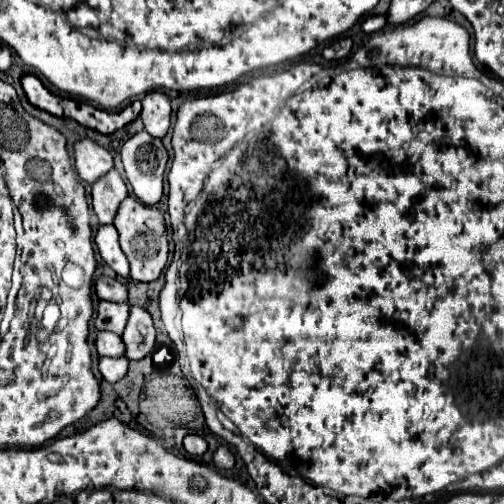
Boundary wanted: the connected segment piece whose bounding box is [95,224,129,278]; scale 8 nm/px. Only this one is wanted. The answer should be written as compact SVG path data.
M109 224L109 226L99 226L97 230L97 236L95 236L95 244L99 248L99 254L101 258L123 278L129 276L129 264L125 260L125 254L119 246L119 240L117 240L117 230Z

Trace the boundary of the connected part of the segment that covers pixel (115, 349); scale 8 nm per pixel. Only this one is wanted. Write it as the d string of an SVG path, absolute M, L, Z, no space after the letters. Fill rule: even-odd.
M97 332L95 348L99 356L123 356L125 352L125 344L121 342L121 336L113 332Z

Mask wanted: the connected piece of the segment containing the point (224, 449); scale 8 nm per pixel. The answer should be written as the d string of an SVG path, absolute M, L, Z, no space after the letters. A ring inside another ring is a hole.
M221 444L221 446L215 450L215 454L213 454L213 464L215 464L219 470L229 470L229 468L233 468L235 456L233 456L233 452L229 450L229 446Z

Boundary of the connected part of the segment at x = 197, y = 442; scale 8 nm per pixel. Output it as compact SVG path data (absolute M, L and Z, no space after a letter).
M188 434L183 438L183 448L193 454L193 456L201 456L207 450L207 442L198 434Z

